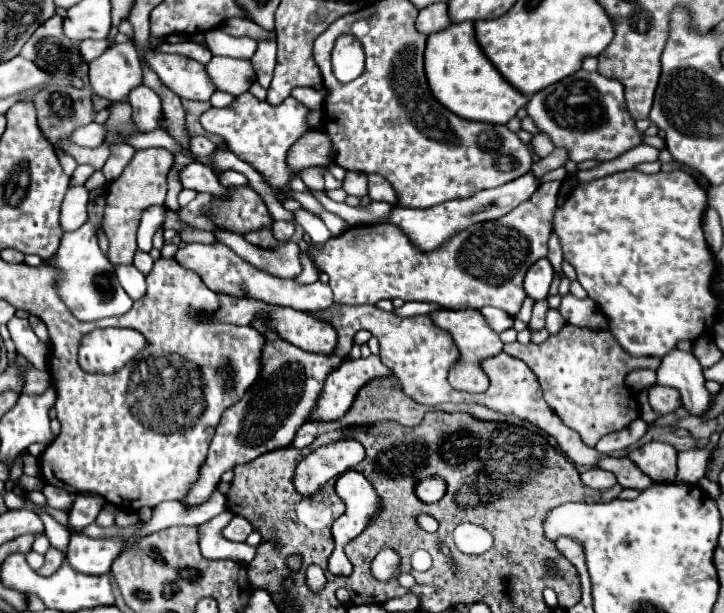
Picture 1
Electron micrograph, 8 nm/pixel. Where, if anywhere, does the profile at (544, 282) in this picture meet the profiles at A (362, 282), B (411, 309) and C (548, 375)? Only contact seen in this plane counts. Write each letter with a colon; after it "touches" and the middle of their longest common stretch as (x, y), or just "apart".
A: touches (526, 273)
B: apart
C: apart

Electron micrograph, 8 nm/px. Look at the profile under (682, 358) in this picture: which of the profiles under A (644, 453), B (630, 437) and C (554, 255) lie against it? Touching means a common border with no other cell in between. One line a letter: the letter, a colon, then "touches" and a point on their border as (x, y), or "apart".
A: apart
B: apart
C: apart

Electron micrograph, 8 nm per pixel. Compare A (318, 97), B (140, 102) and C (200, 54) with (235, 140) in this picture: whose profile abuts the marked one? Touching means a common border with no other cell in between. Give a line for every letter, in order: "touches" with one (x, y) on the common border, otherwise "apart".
A: touches (300, 102)
B: apart
C: apart

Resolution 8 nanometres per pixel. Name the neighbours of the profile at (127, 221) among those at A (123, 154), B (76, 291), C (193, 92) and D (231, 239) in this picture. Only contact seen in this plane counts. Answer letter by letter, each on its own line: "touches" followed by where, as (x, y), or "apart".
A: touches (124, 168)
B: touches (102, 209)
C: apart
D: apart

